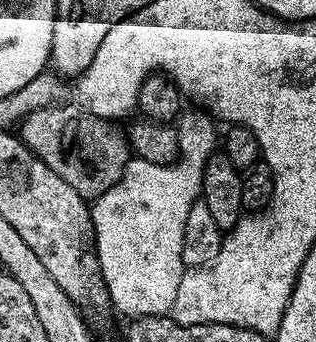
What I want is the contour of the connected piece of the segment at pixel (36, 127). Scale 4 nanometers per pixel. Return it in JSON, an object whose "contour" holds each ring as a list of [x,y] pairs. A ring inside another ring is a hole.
{"contour":[[[53,104],[38,109],[19,123],[18,136],[25,144],[50,168],[51,171],[62,177],[84,201],[93,202],[104,195],[121,179],[132,159],[131,146],[127,135],[118,130],[111,119],[94,116],[81,105]]]}

